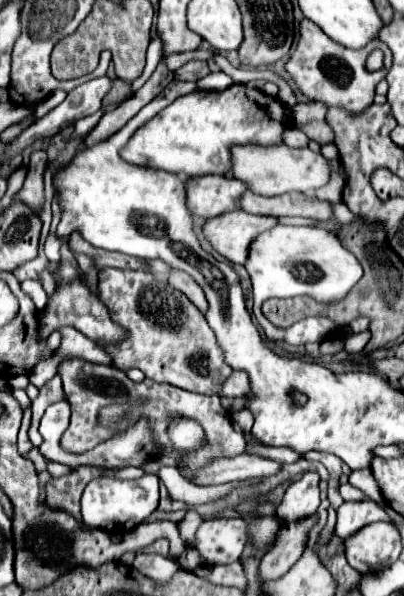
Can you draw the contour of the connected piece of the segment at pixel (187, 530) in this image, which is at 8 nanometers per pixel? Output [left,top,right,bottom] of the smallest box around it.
[178,511,204,545]

